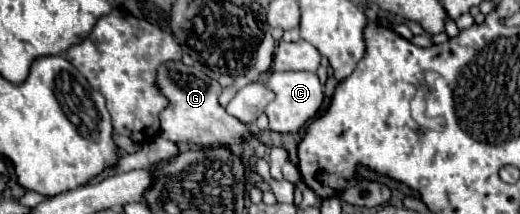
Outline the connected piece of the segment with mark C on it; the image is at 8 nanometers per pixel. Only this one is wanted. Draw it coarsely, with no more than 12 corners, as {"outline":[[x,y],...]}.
{"outline":[[273,72],[269,128],[297,134],[321,108],[313,72]]}

